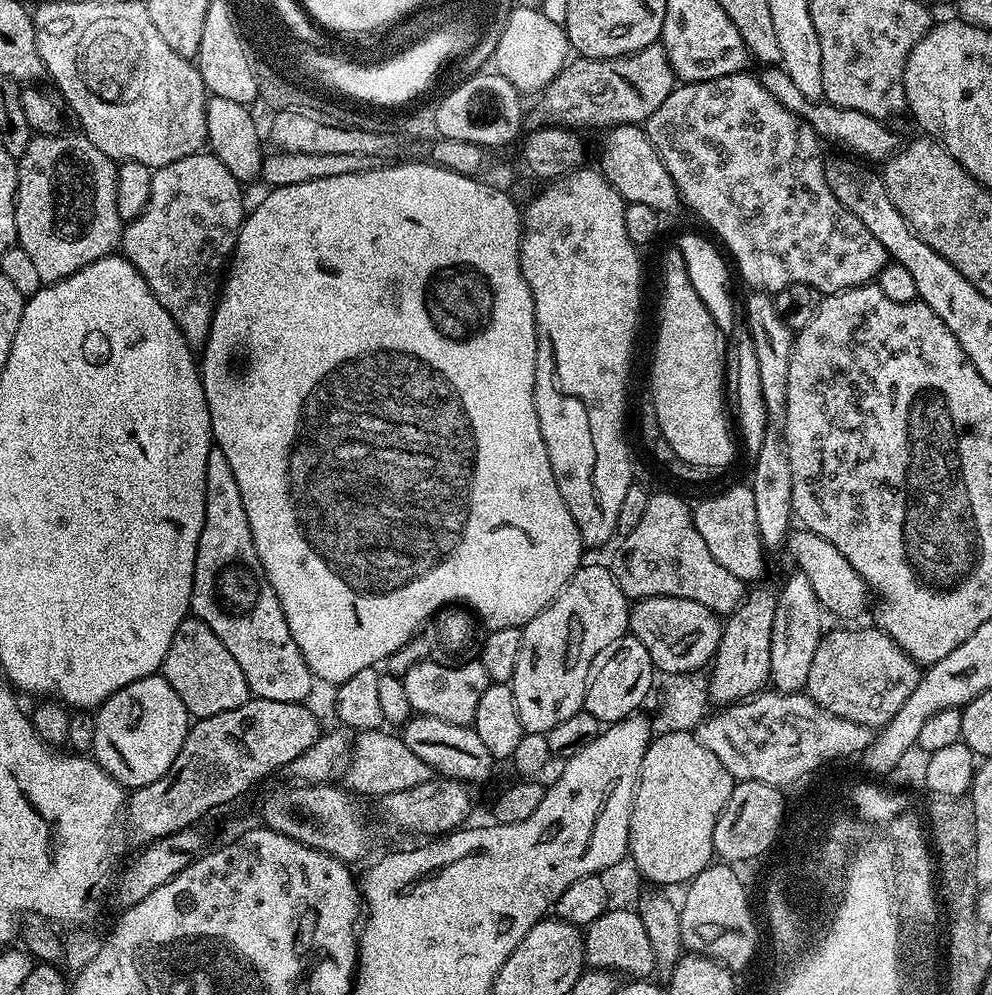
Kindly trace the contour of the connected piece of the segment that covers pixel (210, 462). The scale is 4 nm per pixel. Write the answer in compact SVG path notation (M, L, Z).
M215 446L206 458L206 514L202 534L198 538L190 612L195 619L206 622L214 634L218 634L218 642L222 642L222 646L230 650L234 662L242 666L242 674L253 697L295 704L309 699L307 696L314 685L312 671L310 666L306 666L306 658L302 658L302 650L298 650L298 642L294 642L290 634L278 594L274 594L270 582L264 577L264 567L258 558L258 550L254 550L254 534L250 534L250 522L246 518L246 506L242 506L242 490L238 490L234 469L226 459L226 454L222 454L222 450Z

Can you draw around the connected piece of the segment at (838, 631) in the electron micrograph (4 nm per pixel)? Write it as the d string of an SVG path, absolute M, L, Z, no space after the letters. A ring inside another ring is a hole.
M869 626L869 628L836 628L833 632L825 631L823 635L821 635L820 641L818 642L818 650L814 654L814 663L810 665L806 695L820 708L823 708L832 715L840 716L843 719L849 719L850 722L864 724L873 730L879 730L890 722L890 718L894 718L894 714L898 714L898 710L902 710L906 698L910 698L910 694L914 694L914 686L918 686L921 675L921 665L911 660L910 657L905 654L885 632L881 632L879 628L875 626Z

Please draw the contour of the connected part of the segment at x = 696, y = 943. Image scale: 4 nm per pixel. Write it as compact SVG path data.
M716 862L704 868L687 885L688 893L684 896L684 904L679 905L680 925L682 926L682 942L689 953L699 955L708 952L708 955L720 956L728 960L729 964L740 967L752 953L752 924L749 924L748 910L745 903L750 898L750 892L744 889L740 876L735 867L724 862Z

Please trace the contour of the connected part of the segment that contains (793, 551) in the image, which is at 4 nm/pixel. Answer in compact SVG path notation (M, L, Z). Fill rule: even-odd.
M807 530L799 531L793 531L787 537L786 552L792 555L795 567L806 574L806 578L810 578L810 586L814 586L821 609L836 616L858 615L867 606L868 600L870 604L870 589L858 570L854 570L854 566L850 566L850 562L846 562L846 558L842 558L842 554L838 554L830 542L826 542L826 538Z

